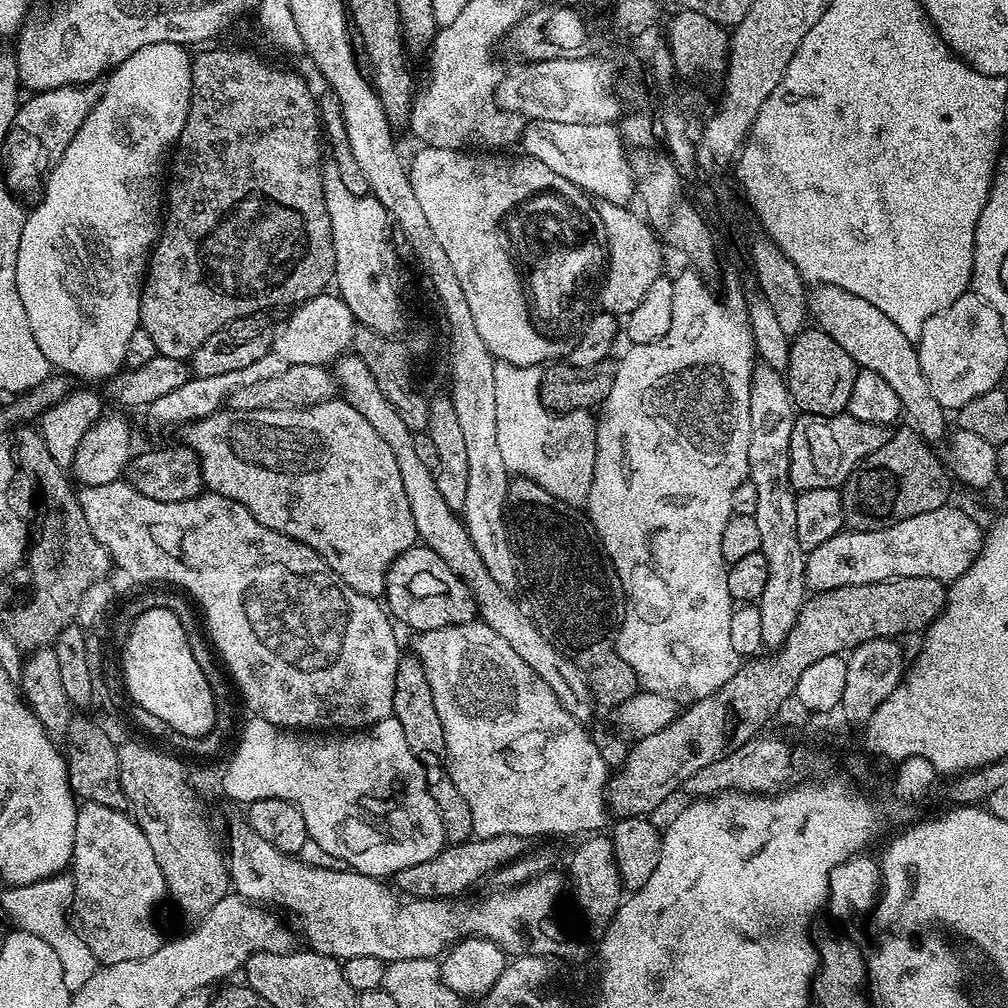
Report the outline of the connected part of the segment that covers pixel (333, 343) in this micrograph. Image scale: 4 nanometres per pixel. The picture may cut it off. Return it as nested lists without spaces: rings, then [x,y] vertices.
[[[321,294],[310,298],[305,304],[297,304],[287,313],[281,324],[275,325],[272,334],[272,351],[282,358],[282,362],[293,364],[294,366],[332,366],[335,365],[336,359],[345,355],[352,348],[352,339],[358,327],[355,318],[352,317],[350,306],[340,299],[339,295]]]

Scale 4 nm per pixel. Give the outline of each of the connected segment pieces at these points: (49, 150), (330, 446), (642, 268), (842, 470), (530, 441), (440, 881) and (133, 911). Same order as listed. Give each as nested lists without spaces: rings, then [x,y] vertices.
[[[96,82],[71,84],[29,95],[17,107],[10,122],[10,130],[2,142],[4,148],[2,178],[8,184],[13,196],[29,202],[28,200],[32,199],[35,201],[43,193],[49,174],[54,170],[54,166],[58,166],[62,154],[66,154],[66,146],[74,142],[74,134],[78,134],[90,110],[94,110],[94,106],[100,100],[101,91],[101,85]]]
[[[343,398],[323,400],[317,404],[311,404],[308,408],[267,408],[266,410],[238,410],[237,412],[221,410],[209,416],[203,416],[201,420],[195,420],[193,424],[187,425],[183,432],[183,443],[192,448],[200,460],[204,488],[207,491],[217,492],[226,498],[234,498],[242,502],[242,506],[246,506],[246,510],[250,510],[250,514],[254,514],[254,518],[258,518],[262,526],[270,526],[310,546],[310,550],[314,550],[322,557],[328,569],[338,574],[338,578],[346,586],[358,590],[358,594],[383,597],[388,567],[406,549],[417,543],[414,514],[410,514],[410,498],[406,498],[406,489],[402,486],[402,474],[398,471],[398,461],[394,458],[390,446],[386,446],[382,434],[378,434],[378,430],[374,430],[374,426],[370,426],[370,422],[366,422],[366,418],[362,418],[362,414],[358,414],[358,410],[354,410],[354,406],[350,406],[347,400]]]
[[[596,200],[595,206],[606,241],[606,271],[602,276],[604,286],[598,290],[598,304],[600,300],[599,307],[603,311],[624,318],[634,310],[634,306],[638,306],[638,302],[642,302],[646,290],[650,290],[650,286],[654,286],[656,279],[665,271],[665,249],[651,224],[639,211],[631,212],[631,207],[609,200]]]
[[[797,415],[790,434],[790,482],[797,493],[807,488],[840,488],[871,452],[888,440],[889,429],[883,424],[862,422],[858,418]]]
[[[497,362],[494,366],[494,403],[498,422],[498,447],[502,454],[502,462],[506,462],[509,473],[538,482],[538,486],[554,494],[554,498],[565,500],[573,506],[580,506],[587,501],[590,486],[594,482],[597,417],[587,408],[559,414],[547,408],[540,397],[540,383],[543,377],[544,368],[539,364],[514,366]]]
[[[498,834],[494,838],[469,838],[460,844],[449,843],[434,858],[429,858],[426,862],[418,862],[418,866],[406,866],[401,872],[395,873],[394,887],[397,892],[413,896],[419,900],[438,900],[441,898],[456,898],[459,892],[464,892],[472,887],[484,875],[495,874],[501,868],[506,867],[510,862],[514,862],[518,857],[525,855],[525,837],[514,834]]]
[[[98,802],[81,803],[76,810],[70,875],[76,887],[71,907],[76,908],[80,919],[78,931],[97,962],[106,965],[150,958],[160,948],[162,937],[152,921],[152,911],[160,899],[165,899],[164,879],[146,834],[131,815],[118,808],[98,806]]]

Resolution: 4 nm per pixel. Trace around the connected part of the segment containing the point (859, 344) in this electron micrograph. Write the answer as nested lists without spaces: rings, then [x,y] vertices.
[[[833,284],[815,285],[807,299],[808,311],[815,327],[830,334],[830,338],[834,338],[834,342],[838,342],[838,346],[850,354],[857,369],[879,374],[886,378],[886,382],[890,382],[894,394],[898,394],[903,415],[912,419],[909,421],[917,434],[929,442],[943,441],[949,431],[950,420],[944,417],[947,416],[946,410],[938,398],[930,394],[930,386],[926,382],[926,374],[922,374],[920,353],[914,341],[906,338],[900,327],[890,322],[890,318],[886,318],[878,306]]]

